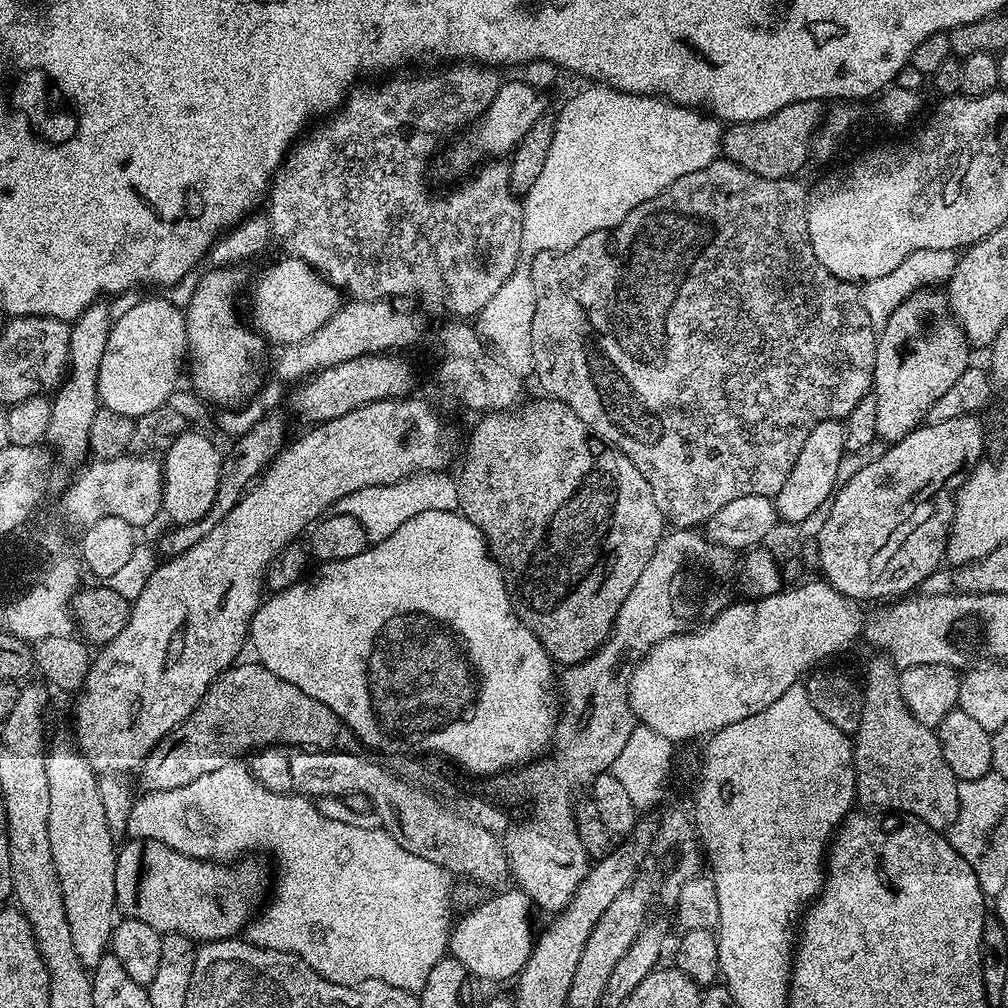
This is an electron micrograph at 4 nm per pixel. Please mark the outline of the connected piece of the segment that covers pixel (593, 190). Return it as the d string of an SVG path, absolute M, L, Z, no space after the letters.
M588 86L585 92L577 94L573 100L568 100L561 110L560 116L555 117L556 129L554 142L550 142L550 154L546 154L546 166L542 166L542 174L538 182L530 186L527 196L523 197L524 217L522 218L521 253L535 254L537 252L564 252L573 248L582 238L595 232L603 232L617 228L638 206L653 200L658 194L665 192L671 184L678 182L686 174L694 174L694 170L702 170L707 164L717 159L722 152L722 124L719 119L705 114L695 108L685 108L683 104L669 102L655 96L632 96L628 92L615 92L607 86Z

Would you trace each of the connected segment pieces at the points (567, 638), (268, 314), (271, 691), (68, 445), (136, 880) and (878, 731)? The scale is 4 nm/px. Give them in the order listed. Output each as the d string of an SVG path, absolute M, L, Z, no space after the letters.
M543 398L525 403L510 412L490 412L479 417L476 429L468 440L468 453L464 456L464 469L456 480L458 486L458 511L484 535L488 542L488 551L500 565L504 573L504 585L515 612L522 623L542 642L546 654L560 666L580 664L588 656L603 647L608 637L612 635L612 623L616 620L618 610L622 610L622 602L626 602L626 594L634 590L634 582L646 570L646 562L654 554L666 535L666 521L658 502L654 502L654 494L650 482L646 482L644 475L616 448L610 448L604 441L593 436L592 431L584 425L582 418L570 410L561 400Z
M284 258L281 264L274 268L268 268L256 280L256 289L252 292L252 320L250 324L255 331L264 337L265 341L285 346L296 344L304 339L310 338L320 327L329 322L331 316L342 307L341 293L329 280L325 280L320 273L301 260Z
M237 663L218 676L188 719L183 720L149 754L138 772L145 793L178 790L178 786L190 786L190 782L202 778L202 774L214 774L214 770L222 770L228 764L237 763L244 758L240 756L247 757L261 748L270 748L274 744L310 748L318 752L359 753L361 751L362 745L358 737L353 734L345 720L338 718L334 710L330 710L330 706L322 706L322 702L318 702L318 698L310 698L310 694L302 694L298 686L278 678L278 674L266 670L263 664L251 663Z
M104 302L91 304L78 319L71 321L68 370L60 387L54 392L50 430L47 435L50 444L52 440L54 452L56 447L57 454L64 460L80 460L89 455L90 422L94 422L94 414L102 407L99 391L96 389L99 367L112 326L113 319L108 315L108 304Z
M129 839L117 851L114 870L116 907L127 919L146 922L155 932L177 932L189 936L194 942L227 940L249 923L248 911L252 908L252 896L248 893L248 872L244 868L232 868L231 863L215 860L195 860L157 840Z
M883 654L873 657L864 672L864 705L860 711L860 725L856 727L852 745L852 757L856 767L856 799L865 809L879 810L884 814L903 814L905 817L926 822L926 826L931 828L948 830L956 823L960 810L960 781L957 780L954 770L950 770L946 754L942 754L939 735L933 729L922 726L922 722L918 722L918 718L910 714L910 706L906 706L902 698L900 672L896 665Z

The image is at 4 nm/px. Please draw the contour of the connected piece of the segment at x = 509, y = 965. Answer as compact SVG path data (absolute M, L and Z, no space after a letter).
M519 888L505 889L496 897L470 911L453 925L449 933L449 953L476 978L487 982L515 979L529 960L534 943L534 931L530 924L530 910L534 905L527 893Z

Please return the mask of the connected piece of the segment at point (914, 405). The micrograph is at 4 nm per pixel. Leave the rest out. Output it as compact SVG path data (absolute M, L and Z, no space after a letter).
M921 290L910 294L878 332L876 369L872 375L878 402L877 437L895 442L921 427L927 421L930 406L969 368L968 352L968 338L948 307L945 293Z

